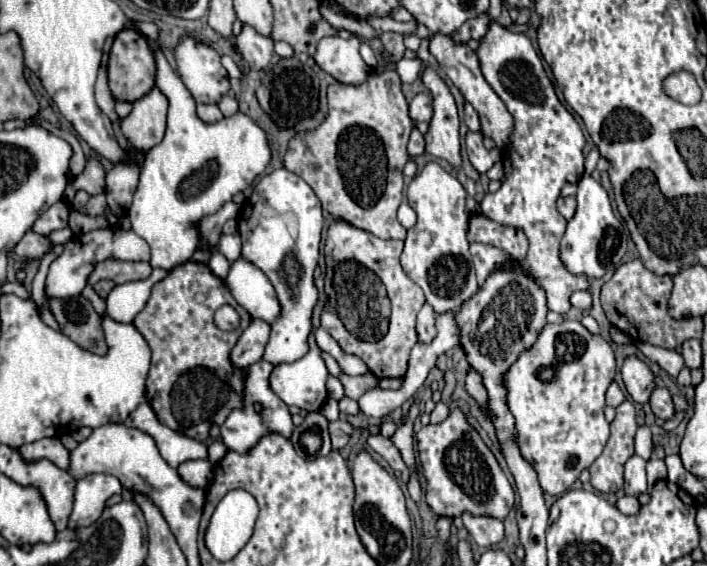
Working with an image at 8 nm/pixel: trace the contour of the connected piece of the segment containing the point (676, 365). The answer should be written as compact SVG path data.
M635 343L635 345L637 345L637 349L639 349L649 361L657 363L657 365L659 365L661 369L665 369L671 377L677 377L679 371L683 369L683 365L685 365L681 353L677 353L677 351L669 351L669 349L653 347L653 345L647 347L647 343Z

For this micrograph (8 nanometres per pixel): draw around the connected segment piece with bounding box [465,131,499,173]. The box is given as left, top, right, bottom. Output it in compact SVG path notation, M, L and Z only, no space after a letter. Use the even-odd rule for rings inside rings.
M467 131L465 145L467 145L469 161L479 173L487 173L487 169L491 169L495 161L499 161L499 151L497 149L487 151L483 147L483 135L477 131Z

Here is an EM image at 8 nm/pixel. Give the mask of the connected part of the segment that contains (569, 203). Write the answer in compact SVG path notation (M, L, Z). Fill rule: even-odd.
M559 197L557 209L565 219L571 219L575 215L575 197Z

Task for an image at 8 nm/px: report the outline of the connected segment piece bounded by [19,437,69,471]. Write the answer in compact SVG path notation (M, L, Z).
M47 437L47 439L27 443L19 451L23 453L23 457L27 457L27 461L37 461L39 457L47 457L55 461L59 469L69 471L69 451L63 447L59 437Z

